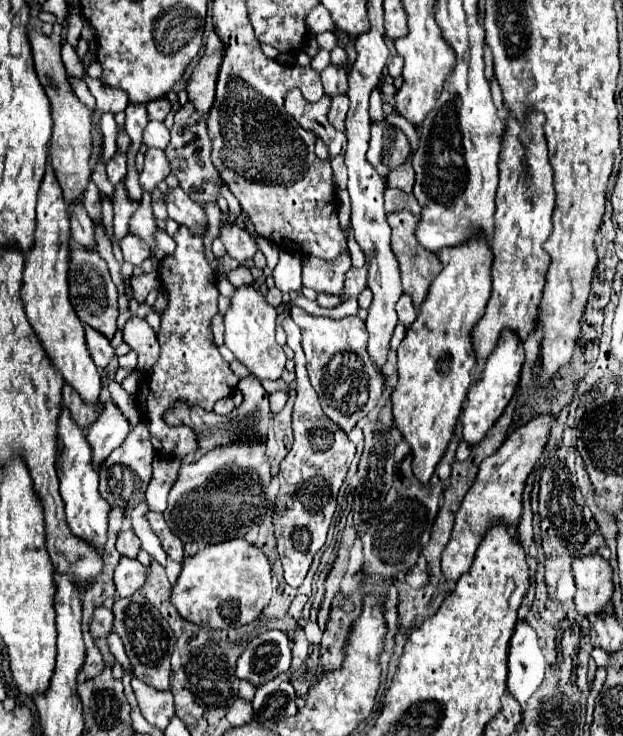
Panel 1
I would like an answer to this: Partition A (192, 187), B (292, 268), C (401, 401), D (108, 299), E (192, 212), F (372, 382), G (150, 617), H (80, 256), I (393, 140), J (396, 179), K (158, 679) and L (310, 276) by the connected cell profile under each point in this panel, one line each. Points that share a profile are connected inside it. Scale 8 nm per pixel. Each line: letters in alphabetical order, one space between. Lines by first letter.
A
B
C
D H
E
F
G K
I
J
L

